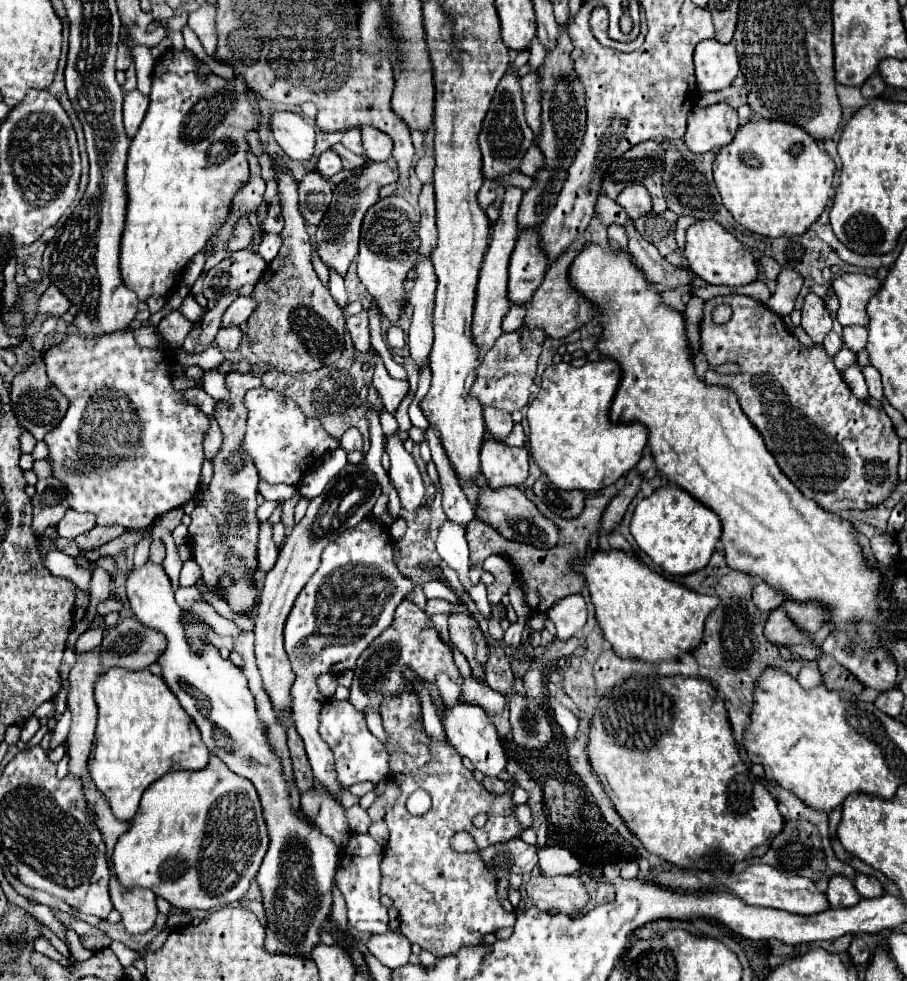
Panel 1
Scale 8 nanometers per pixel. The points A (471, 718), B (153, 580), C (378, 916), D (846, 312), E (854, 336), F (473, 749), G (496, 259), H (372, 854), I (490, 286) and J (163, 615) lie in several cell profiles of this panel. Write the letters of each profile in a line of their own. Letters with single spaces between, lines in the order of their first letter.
A F
B J
C H
D
E
G I

